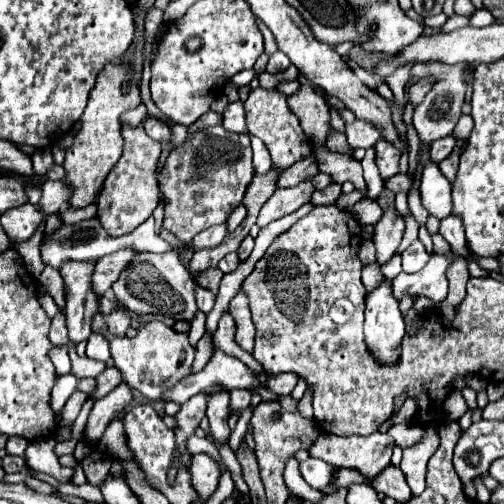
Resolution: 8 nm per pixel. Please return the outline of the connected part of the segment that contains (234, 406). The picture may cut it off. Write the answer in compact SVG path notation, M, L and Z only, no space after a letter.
M235 388L235 390L231 390L229 394L231 394L231 398L229 398L231 410L239 412L239 410L245 410L245 408L249 406L249 400L251 400L251 392L249 392L249 390L239 390L239 388Z

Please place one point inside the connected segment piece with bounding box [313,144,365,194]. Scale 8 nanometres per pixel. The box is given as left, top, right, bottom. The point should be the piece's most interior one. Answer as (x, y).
(342, 167)

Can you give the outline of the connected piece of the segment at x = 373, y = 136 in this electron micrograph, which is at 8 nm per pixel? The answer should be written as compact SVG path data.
M353 120L351 124L345 126L345 136L347 136L347 144L351 150L373 148L375 142L381 138L381 130L371 122Z

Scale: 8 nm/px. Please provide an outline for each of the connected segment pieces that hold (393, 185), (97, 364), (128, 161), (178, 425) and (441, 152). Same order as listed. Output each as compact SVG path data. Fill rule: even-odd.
M395 174L391 178L385 180L385 188L389 188L391 192L399 192L399 190L409 190L411 188L411 178L409 176L401 176L401 174Z
M68 342L67 349L72 360L71 374L77 378L96 378L105 369L105 364L100 361L91 360L91 362L87 362L86 358L78 356L75 344Z
M141 120L139 126L135 128L127 124L121 128L121 136L125 140L123 156L119 158L115 168L107 174L101 196L97 200L97 218L111 236L123 236L131 232L131 228L143 224L159 204L159 184L155 172L161 156L161 142L151 140L143 124L145 120Z
M213 384L205 392L199 392L197 396L193 396L191 400L187 400L187 404L181 404L179 412L175 414L175 428L173 428L173 432L175 432L175 442L177 442L179 458L175 458L173 466L167 472L169 484L175 484L175 476L177 476L179 468L191 468L193 454L187 450L187 440L195 434L195 428L199 426L201 418L205 416L209 396L215 394L215 392L225 392L225 390L227 390L227 386Z
M445 136L441 140L435 140L435 144L431 144L431 150L429 150L429 160L439 164L441 160L445 160L453 152L453 146L455 146L453 136Z

